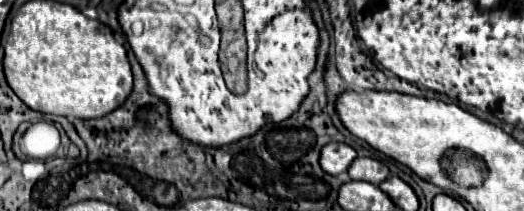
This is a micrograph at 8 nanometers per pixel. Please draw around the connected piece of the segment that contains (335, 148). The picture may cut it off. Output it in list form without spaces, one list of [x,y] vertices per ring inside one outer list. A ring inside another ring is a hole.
[[[329,143],[325,151],[321,151],[321,167],[329,171],[329,175],[341,175],[349,169],[355,157],[357,151],[347,143]]]

